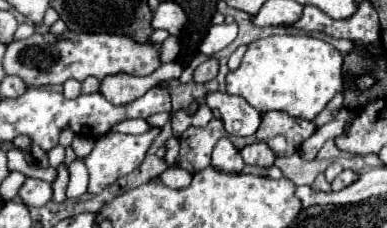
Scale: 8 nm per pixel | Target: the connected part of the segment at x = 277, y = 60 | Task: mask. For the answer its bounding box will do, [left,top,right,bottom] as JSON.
[227,35,343,121]

